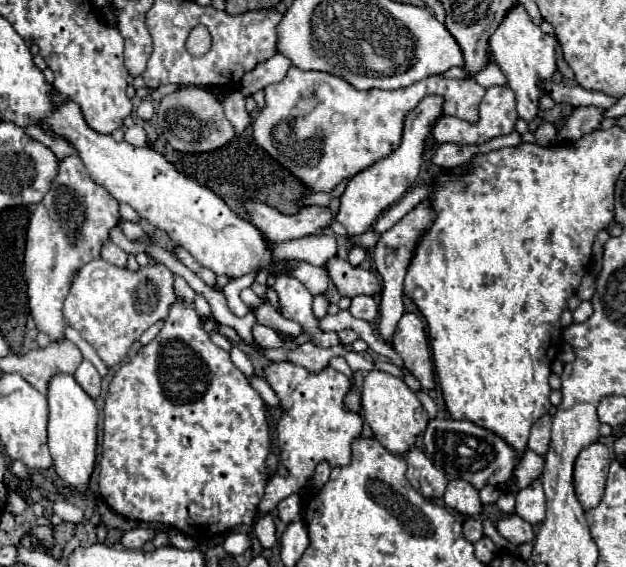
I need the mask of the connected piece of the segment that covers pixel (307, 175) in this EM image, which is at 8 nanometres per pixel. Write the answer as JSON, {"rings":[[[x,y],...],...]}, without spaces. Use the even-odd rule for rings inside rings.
{"rings":[[[290,68],[282,82],[270,84],[266,88],[266,108],[254,120],[252,136],[260,148],[270,152],[270,156],[290,170],[306,188],[310,188],[310,192],[330,194],[342,180],[368,168],[400,146],[404,116],[414,110],[424,96],[442,94],[446,100],[444,114],[476,122],[478,104],[484,92],[486,90],[472,78],[446,80],[442,76],[430,76],[418,84],[412,84],[410,88],[400,90],[372,88],[360,92],[344,78],[332,76],[328,72],[304,72],[300,68]],[[312,104],[316,106],[314,110]],[[314,136],[320,136],[322,144]],[[306,144],[312,150],[304,150]]]}

